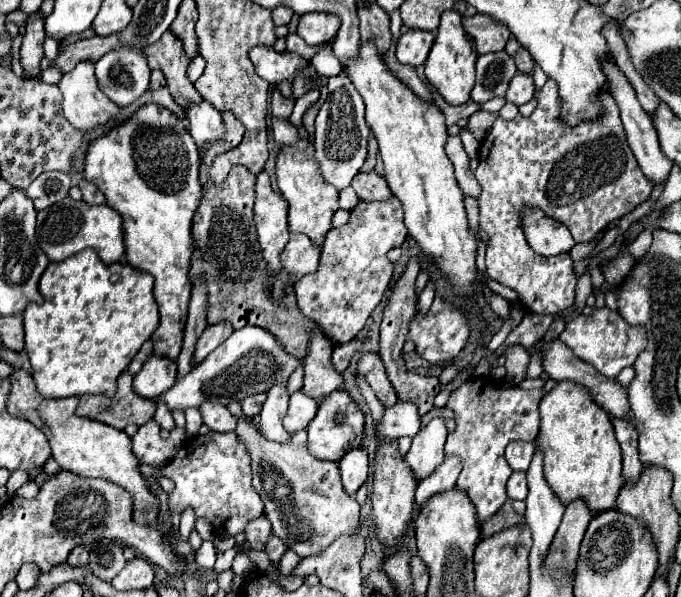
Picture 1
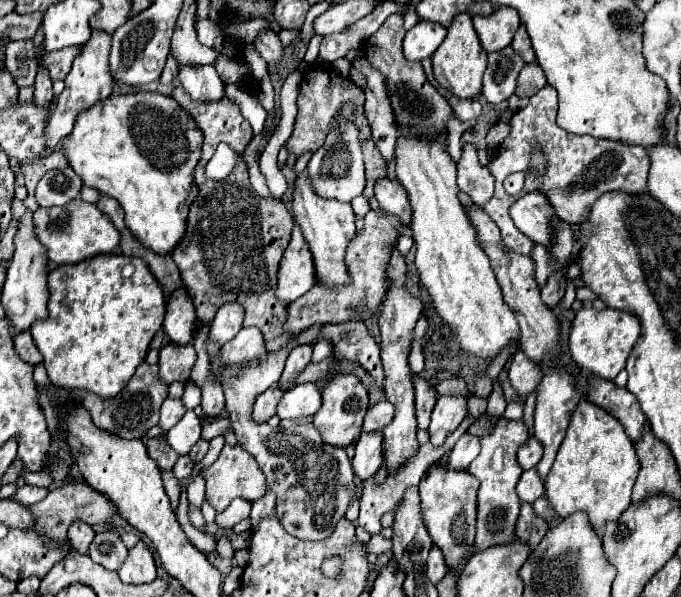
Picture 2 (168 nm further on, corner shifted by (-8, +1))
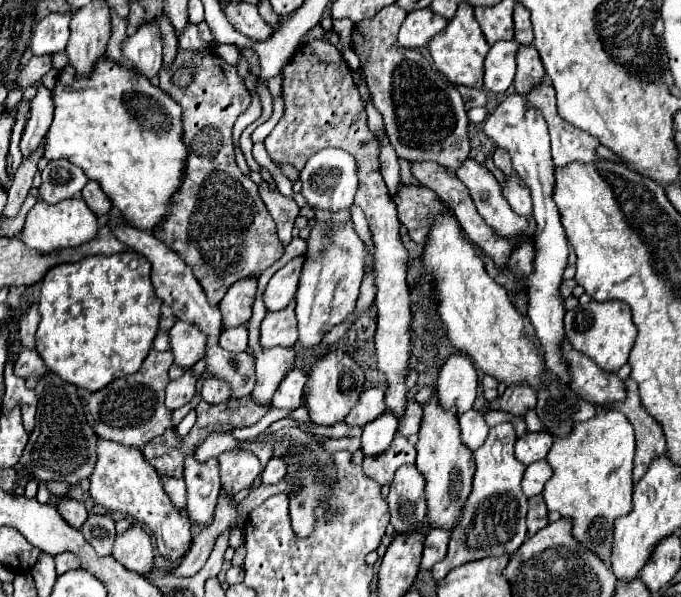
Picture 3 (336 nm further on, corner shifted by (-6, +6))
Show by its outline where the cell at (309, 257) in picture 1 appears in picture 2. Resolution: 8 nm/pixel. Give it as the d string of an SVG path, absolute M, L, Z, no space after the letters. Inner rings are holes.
M294 225L290 243L280 261L276 295L280 295L280 299L284 299L284 303L292 303L300 295L304 295L310 287L314 287L316 283L318 283L318 277L316 277L316 265L312 259L312 251L310 251L300 227Z

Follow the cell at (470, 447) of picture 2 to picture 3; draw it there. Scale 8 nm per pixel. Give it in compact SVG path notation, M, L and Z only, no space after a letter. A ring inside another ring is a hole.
M468 410L460 416L460 428L462 428L462 440L470 450L476 450L484 444L488 434L488 424L484 422L484 416L478 410Z

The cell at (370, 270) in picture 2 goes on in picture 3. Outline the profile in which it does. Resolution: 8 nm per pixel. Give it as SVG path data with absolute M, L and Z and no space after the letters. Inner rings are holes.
M292 301L278 314L270 314L270 312L266 314L260 326L260 346L264 350L274 346L284 346L284 348L294 346L298 339L295 306L296 302Z

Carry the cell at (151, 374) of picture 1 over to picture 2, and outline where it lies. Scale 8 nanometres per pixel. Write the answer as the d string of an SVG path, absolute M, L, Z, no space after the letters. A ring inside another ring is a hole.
M168 343L160 351L160 361L158 361L160 381L166 385L170 385L174 381L186 383L190 379L190 369L192 369L194 361L196 361L196 351L192 345L178 347L178 345Z

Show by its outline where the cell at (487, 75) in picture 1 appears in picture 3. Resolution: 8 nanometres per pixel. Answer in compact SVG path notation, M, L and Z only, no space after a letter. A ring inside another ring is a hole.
M498 42L490 48L486 56L486 72L484 72L484 88L492 92L506 92L508 86L514 82L516 74L516 50L518 44L512 42Z

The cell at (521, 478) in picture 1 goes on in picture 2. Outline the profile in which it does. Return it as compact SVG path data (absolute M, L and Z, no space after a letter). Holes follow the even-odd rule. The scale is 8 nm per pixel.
M536 469L524 471L518 485L516 485L516 493L522 501L534 503L538 497L544 495L544 485L540 483L540 477L536 475Z

